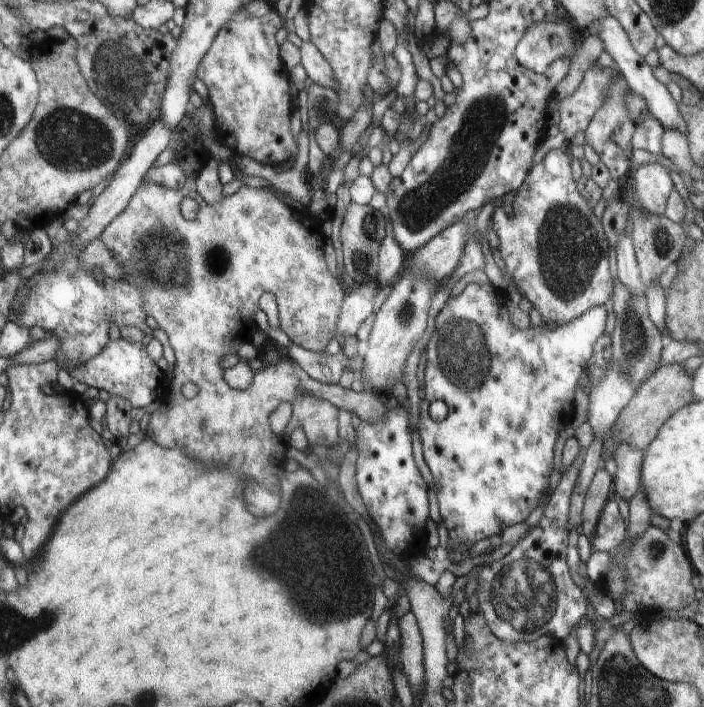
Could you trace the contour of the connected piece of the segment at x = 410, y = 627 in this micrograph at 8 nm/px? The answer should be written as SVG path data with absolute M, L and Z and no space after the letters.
M413 610L401 614L399 618L401 630L401 664L403 672L409 678L413 690L419 688L425 678L425 652L423 652L423 634Z

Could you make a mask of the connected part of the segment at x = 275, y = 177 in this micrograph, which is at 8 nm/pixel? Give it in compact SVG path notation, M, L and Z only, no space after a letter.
M299 132L297 138L299 154L295 156L295 166L287 172L277 172L275 166L267 166L255 158L235 158L237 168L243 176L259 176L271 182L275 190L281 190L283 194L297 200L305 212L309 206L313 206L313 188L311 188L311 176L309 176L309 138L307 132Z

